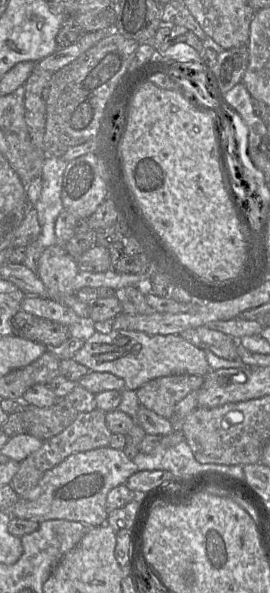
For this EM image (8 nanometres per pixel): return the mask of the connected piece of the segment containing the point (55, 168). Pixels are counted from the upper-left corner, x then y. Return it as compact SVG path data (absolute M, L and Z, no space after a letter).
M47 157L43 164L42 191L34 208L41 226L41 233L36 242L44 249L58 243L55 223L63 210L61 199L63 176L68 163L61 157Z

